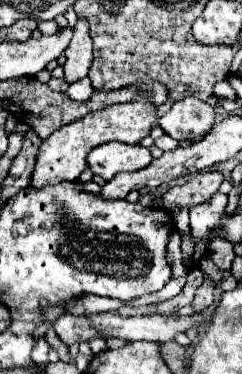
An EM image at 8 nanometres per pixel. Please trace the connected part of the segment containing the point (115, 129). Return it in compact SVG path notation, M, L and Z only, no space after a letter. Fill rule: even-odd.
M138 95L130 103L124 105L112 105L100 111L92 111L86 117L60 127L54 131L46 141L42 141L38 155L36 155L36 167L30 177L30 187L42 189L50 183L60 183L60 181L76 181L78 175L88 167L86 165L86 155L108 141L120 141L128 145L136 145L142 137L146 137L152 129L152 125L158 121L156 117L156 107L146 101L146 97Z

